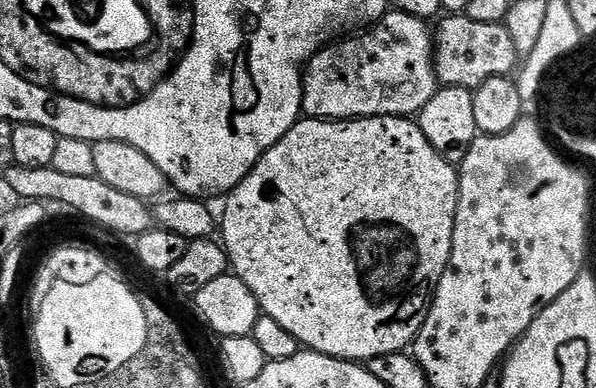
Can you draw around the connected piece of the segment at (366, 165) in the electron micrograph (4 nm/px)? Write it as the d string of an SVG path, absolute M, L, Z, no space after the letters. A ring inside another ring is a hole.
M358 117L355 121L301 119L261 155L246 179L242 179L242 183L238 183L227 194L223 202L222 244L228 253L231 272L242 279L246 287L250 287L263 316L286 327L286 331L290 331L290 335L294 335L294 339L298 339L305 350L343 361L367 363L378 356L405 352L426 323L432 296L436 294L450 259L459 190L460 174L457 166L434 151L434 147L430 147L430 139L422 135L415 120L407 117Z

